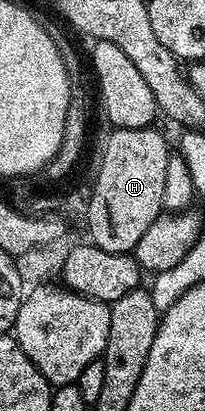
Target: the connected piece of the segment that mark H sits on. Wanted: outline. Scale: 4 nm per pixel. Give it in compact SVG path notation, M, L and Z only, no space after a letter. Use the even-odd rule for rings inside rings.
M118 128L110 131L107 147L103 150L103 159L99 162L99 175L91 186L91 203L87 209L85 225L91 229L90 241L105 252L125 254L134 251L137 240L145 236L149 224L157 220L164 213L163 197L165 196L165 170L169 168L172 151L167 151L167 142L155 131L155 128L142 130L141 128Z

